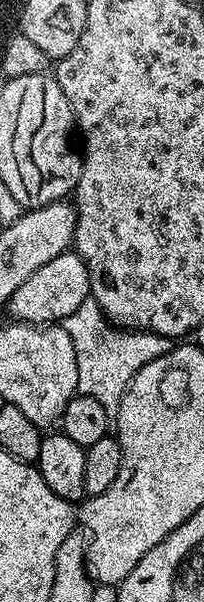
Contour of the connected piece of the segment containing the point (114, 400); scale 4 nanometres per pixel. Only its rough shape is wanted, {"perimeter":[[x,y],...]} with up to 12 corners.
{"perimeter":[[93,298],[68,314],[78,392],[112,418],[169,336],[112,326]]}

